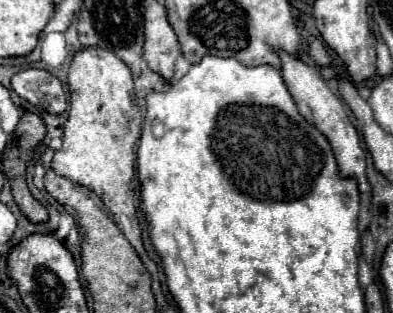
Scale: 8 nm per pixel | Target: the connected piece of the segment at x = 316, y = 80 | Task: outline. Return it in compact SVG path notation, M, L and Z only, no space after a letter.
M279 51L279 59L281 59L281 75L283 81L291 93L291 97L295 99L299 113L313 123L331 143L337 163L339 163L339 171L343 177L353 177L359 183L359 191L369 191L369 183L365 177L365 153L359 145L359 137L355 127L351 125L345 109L343 109L343 101L327 87L327 83L323 81L323 77L319 75L319 71L315 67L305 65L297 55L289 55L285 51Z

